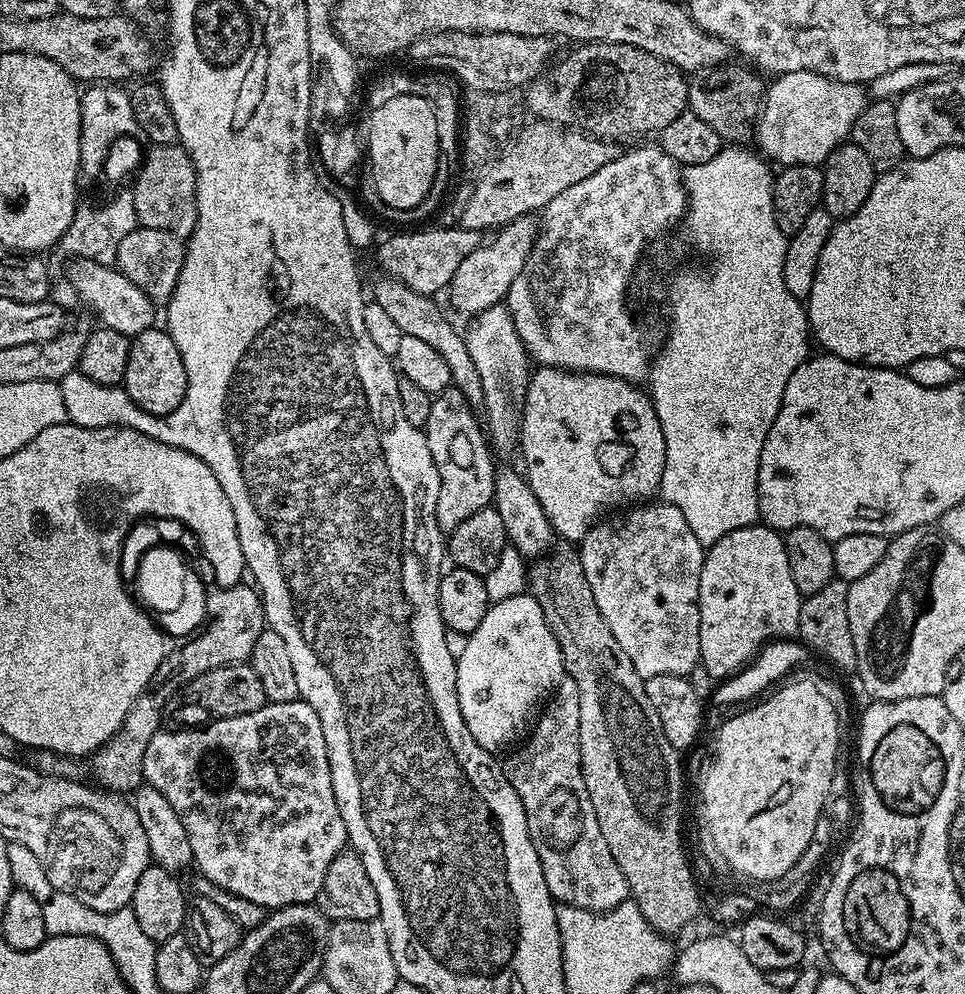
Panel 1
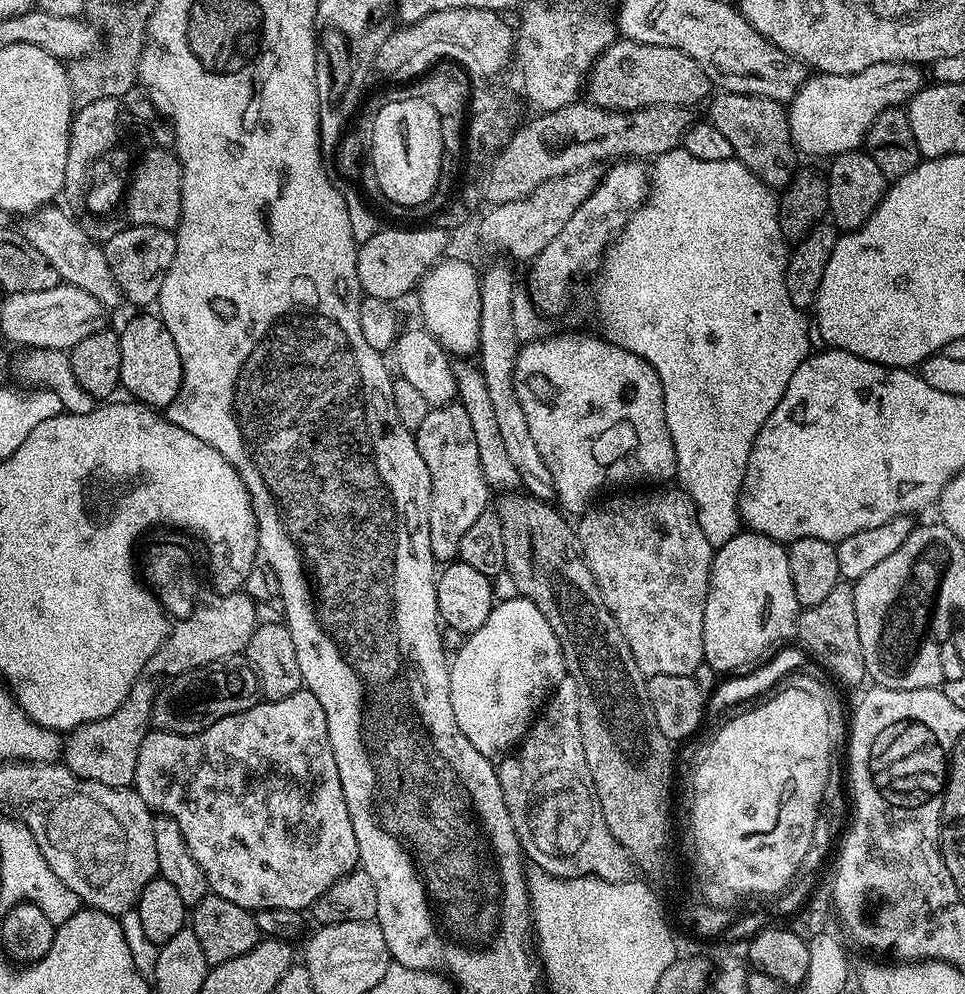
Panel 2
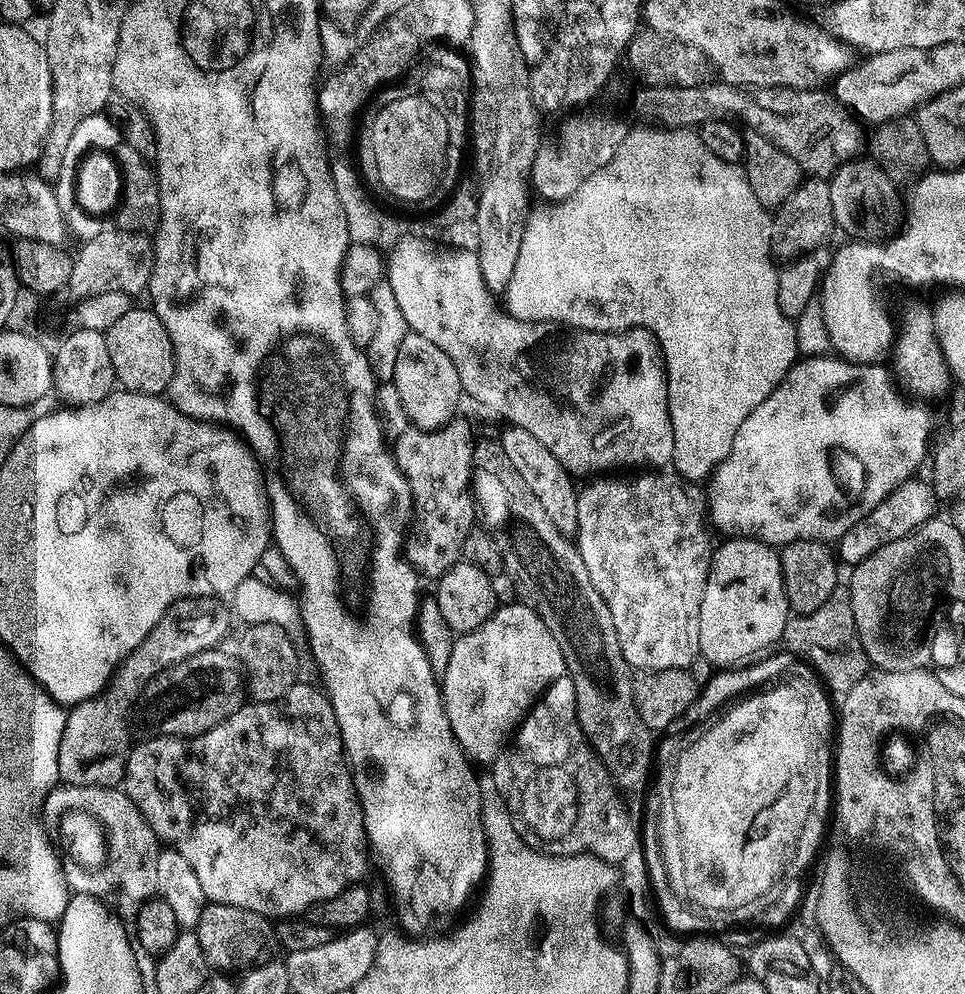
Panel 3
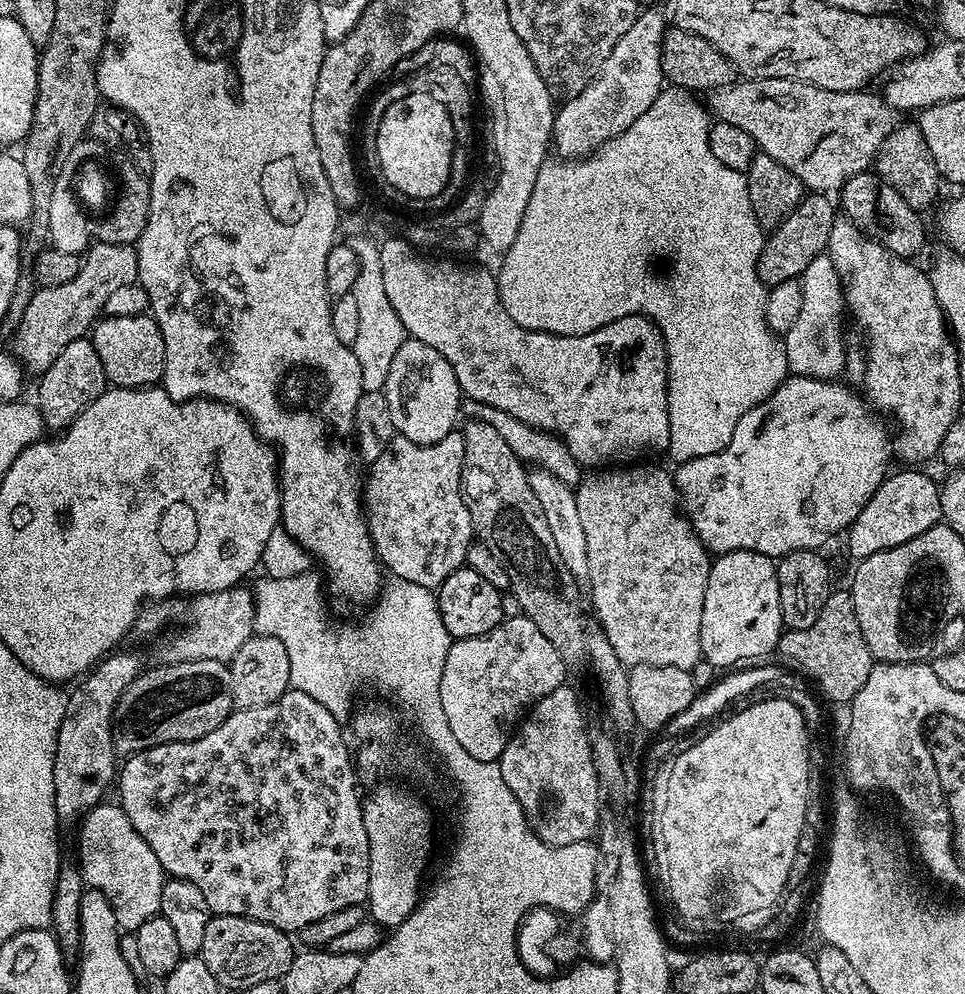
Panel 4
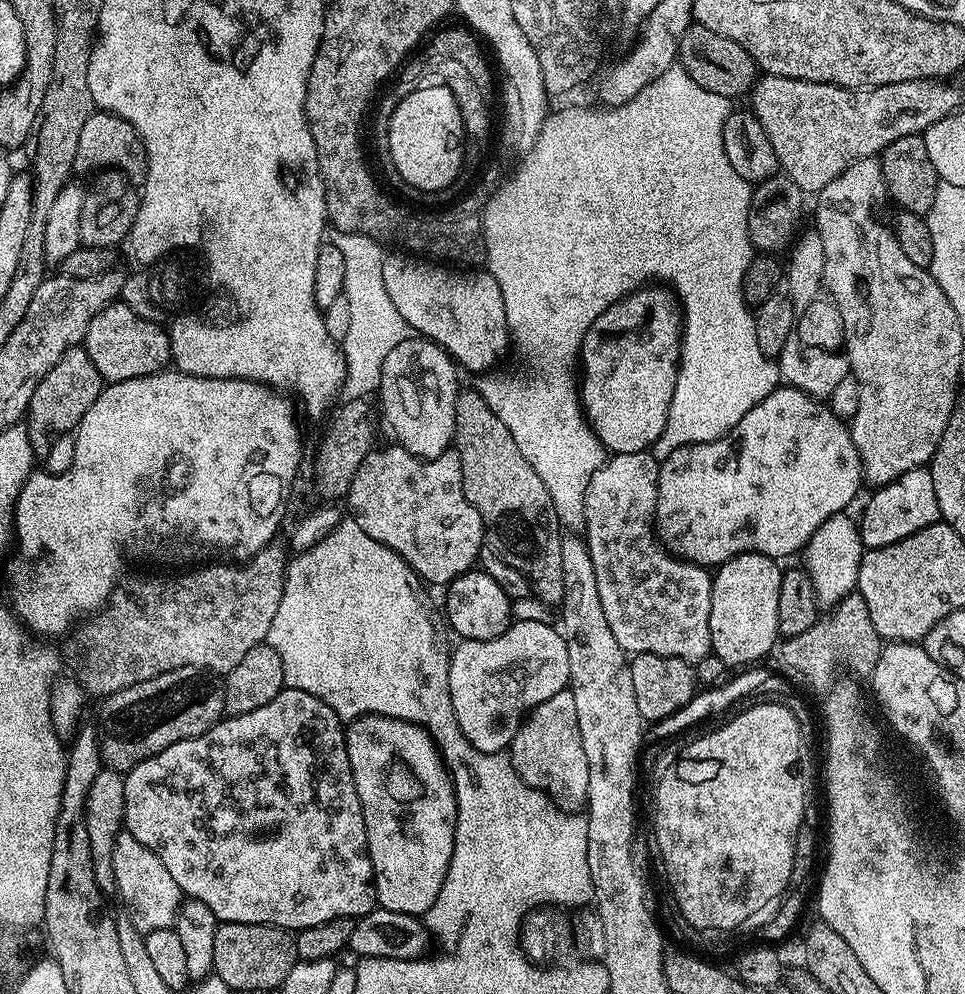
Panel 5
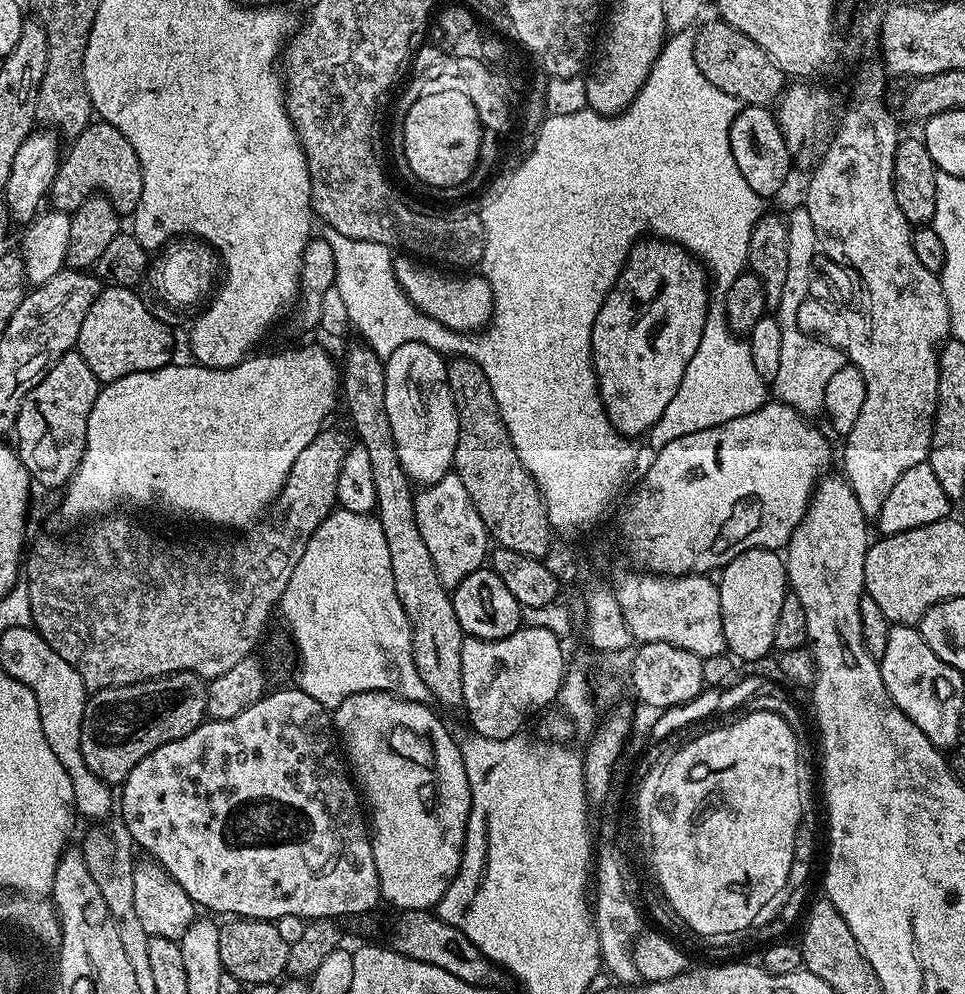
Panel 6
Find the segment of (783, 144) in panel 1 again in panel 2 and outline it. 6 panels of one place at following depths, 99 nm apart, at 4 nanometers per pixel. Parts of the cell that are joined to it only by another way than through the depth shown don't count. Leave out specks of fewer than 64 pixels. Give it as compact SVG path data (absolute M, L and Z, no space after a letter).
M882 62L845 76L809 75L786 108L792 143L808 156L835 158L843 152L857 151L878 114L903 105L925 87L926 76L924 80L920 72L914 64Z

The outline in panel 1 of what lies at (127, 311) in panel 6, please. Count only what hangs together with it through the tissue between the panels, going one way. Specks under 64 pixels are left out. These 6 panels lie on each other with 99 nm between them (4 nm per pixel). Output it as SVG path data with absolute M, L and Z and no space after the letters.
M160 326L142 330L142 334L131 337L131 342L130 362L126 362L126 374L122 387L143 410L167 418L171 412L178 410L186 394L188 379L182 354L178 346L174 346L172 333Z

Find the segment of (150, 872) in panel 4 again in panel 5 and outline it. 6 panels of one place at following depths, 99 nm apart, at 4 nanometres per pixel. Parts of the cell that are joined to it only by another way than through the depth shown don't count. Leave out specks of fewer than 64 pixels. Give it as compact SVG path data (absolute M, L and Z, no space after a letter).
M121 831L113 848L114 887L120 891L120 900L125 904L127 915L132 918L132 925L142 933L173 927L176 912L182 903L182 893L178 882L170 878L170 870L162 866L158 858L138 838L128 831Z

